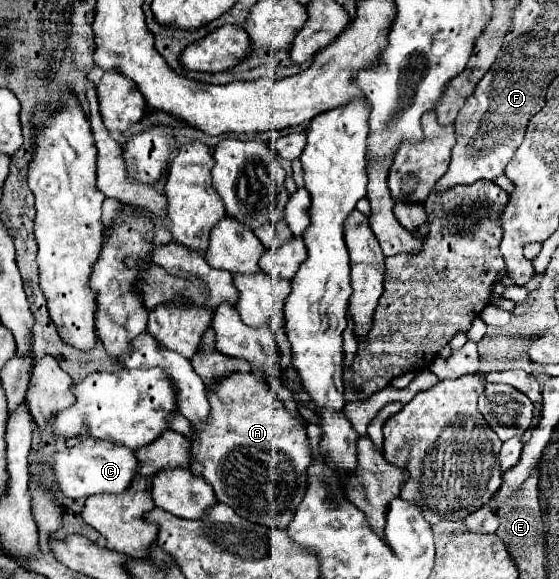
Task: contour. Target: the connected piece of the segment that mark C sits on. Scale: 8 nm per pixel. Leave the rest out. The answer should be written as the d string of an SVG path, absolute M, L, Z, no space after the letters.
M83 438L79 444L55 452L51 462L51 470L57 480L59 492L67 498L87 498L99 492L119 494L131 484L135 468L137 468L137 460L131 448L115 446L111 442L103 442L95 438Z

